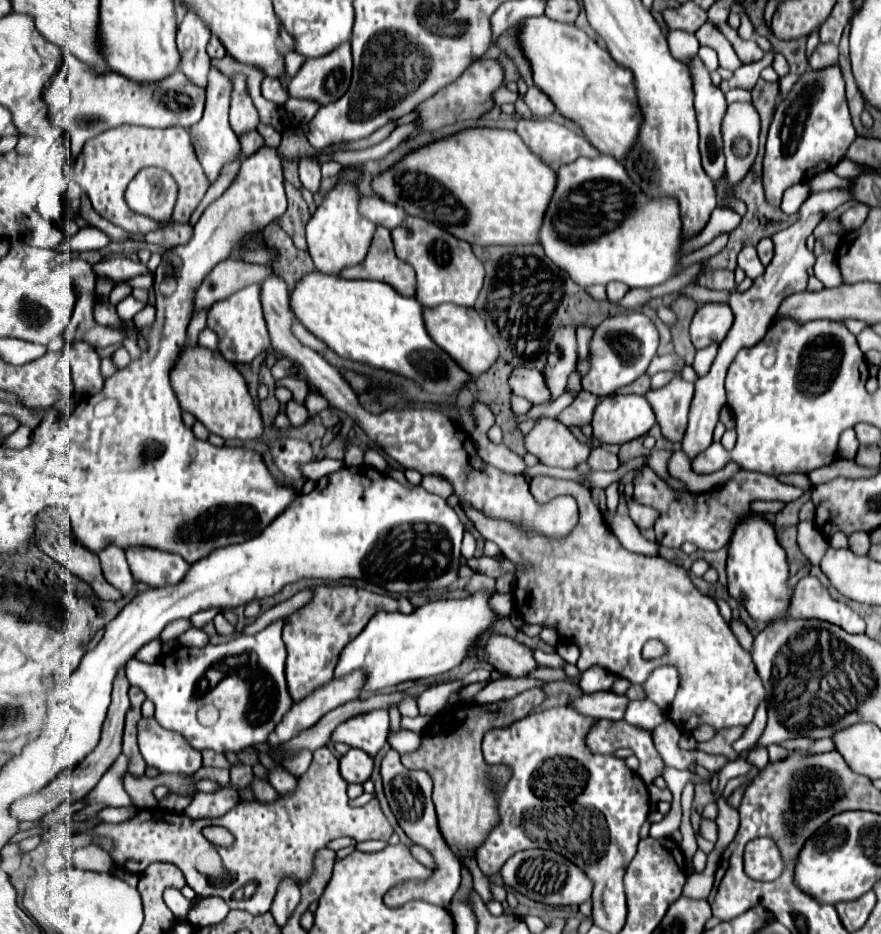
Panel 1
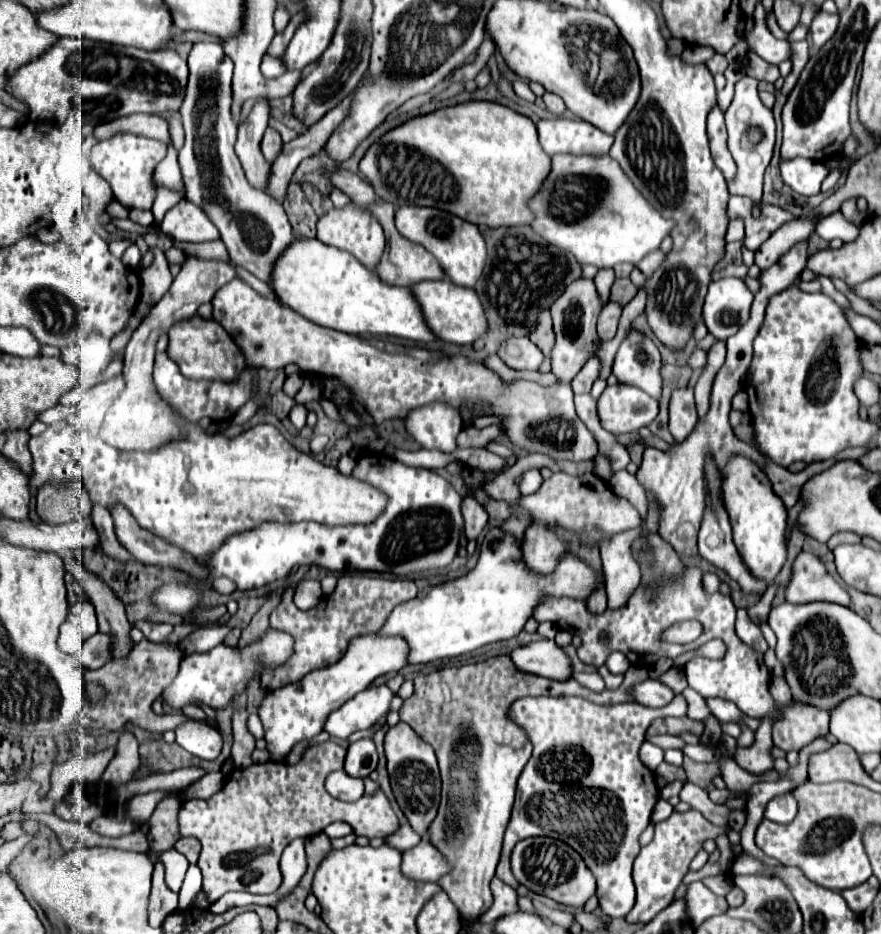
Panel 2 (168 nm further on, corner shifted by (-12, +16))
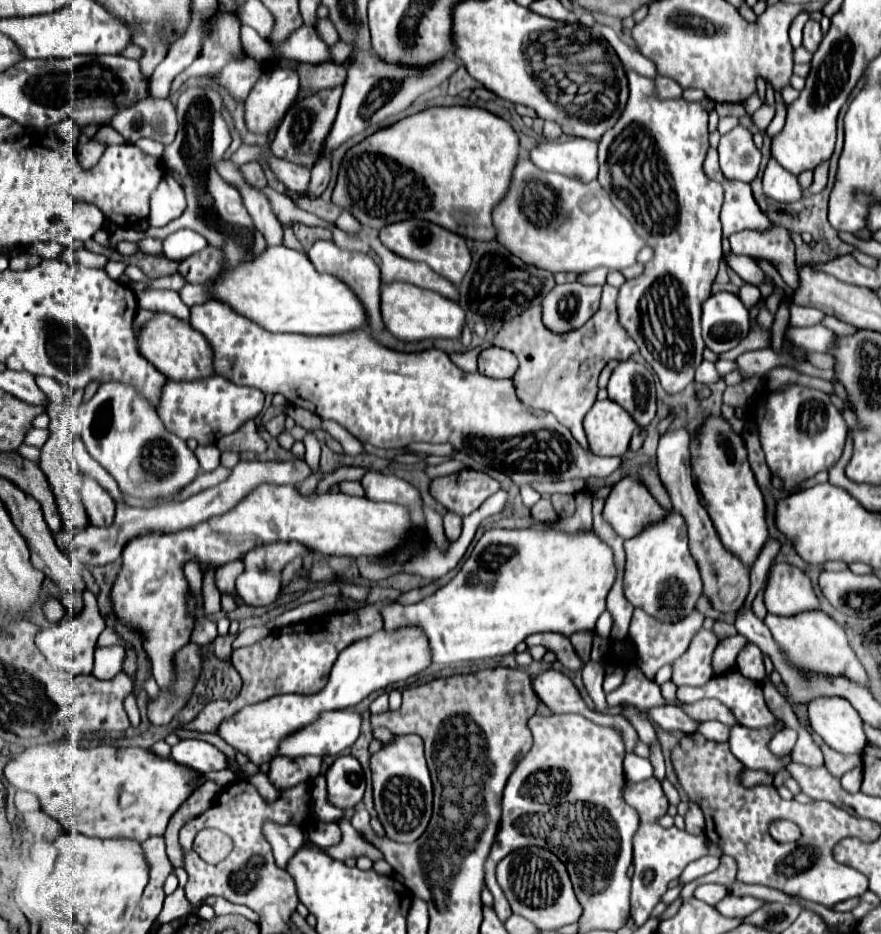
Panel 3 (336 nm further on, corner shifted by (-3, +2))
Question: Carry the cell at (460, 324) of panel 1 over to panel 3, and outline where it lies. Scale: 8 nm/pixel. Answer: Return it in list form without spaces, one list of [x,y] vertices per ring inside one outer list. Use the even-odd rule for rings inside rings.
[[[393,282],[381,288],[381,316],[385,328],[403,342],[419,342],[427,338],[457,340],[461,338],[465,326],[465,312],[455,300],[443,298],[433,290],[409,286],[405,282]]]

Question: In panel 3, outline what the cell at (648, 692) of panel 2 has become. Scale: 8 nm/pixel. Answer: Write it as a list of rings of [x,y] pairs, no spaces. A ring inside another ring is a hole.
[[[655,706],[649,708],[647,714],[663,730],[683,730],[687,734],[697,730],[697,722],[693,722],[679,706]]]

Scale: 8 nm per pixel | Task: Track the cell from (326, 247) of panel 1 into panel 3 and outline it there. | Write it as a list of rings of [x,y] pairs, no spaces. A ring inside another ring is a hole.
[[[317,240],[311,250],[307,252],[309,260],[315,264],[315,268],[319,272],[327,272],[333,274],[337,278],[341,278],[343,282],[347,282],[347,286],[351,286],[351,290],[359,296],[359,300],[363,302],[367,316],[369,316],[369,328],[373,330],[383,330],[383,322],[381,322],[381,310],[379,310],[379,302],[381,302],[381,282],[379,282],[379,266],[375,264],[375,260],[369,254],[363,252],[349,252],[343,250],[339,246],[335,246],[333,240]]]

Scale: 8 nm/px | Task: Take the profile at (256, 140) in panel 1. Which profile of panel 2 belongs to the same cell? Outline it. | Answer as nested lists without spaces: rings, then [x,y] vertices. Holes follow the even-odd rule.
[[[272,128],[266,130],[264,138],[262,138],[262,154],[264,158],[272,164],[276,160],[276,156],[280,154],[280,148],[282,148],[282,140],[280,140],[280,134]]]

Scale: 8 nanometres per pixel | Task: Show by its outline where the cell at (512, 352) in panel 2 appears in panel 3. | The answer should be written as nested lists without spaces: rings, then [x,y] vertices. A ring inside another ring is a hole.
[[[489,346],[479,354],[479,374],[489,378],[513,378],[519,362],[509,350]]]

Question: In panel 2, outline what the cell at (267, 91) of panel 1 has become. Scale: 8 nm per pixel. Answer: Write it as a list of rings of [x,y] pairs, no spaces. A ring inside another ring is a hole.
[[[264,54],[262,58],[262,64],[260,64],[260,70],[266,78],[278,78],[280,74],[284,74],[284,66],[282,66],[282,60],[280,58],[274,58],[270,54]]]

